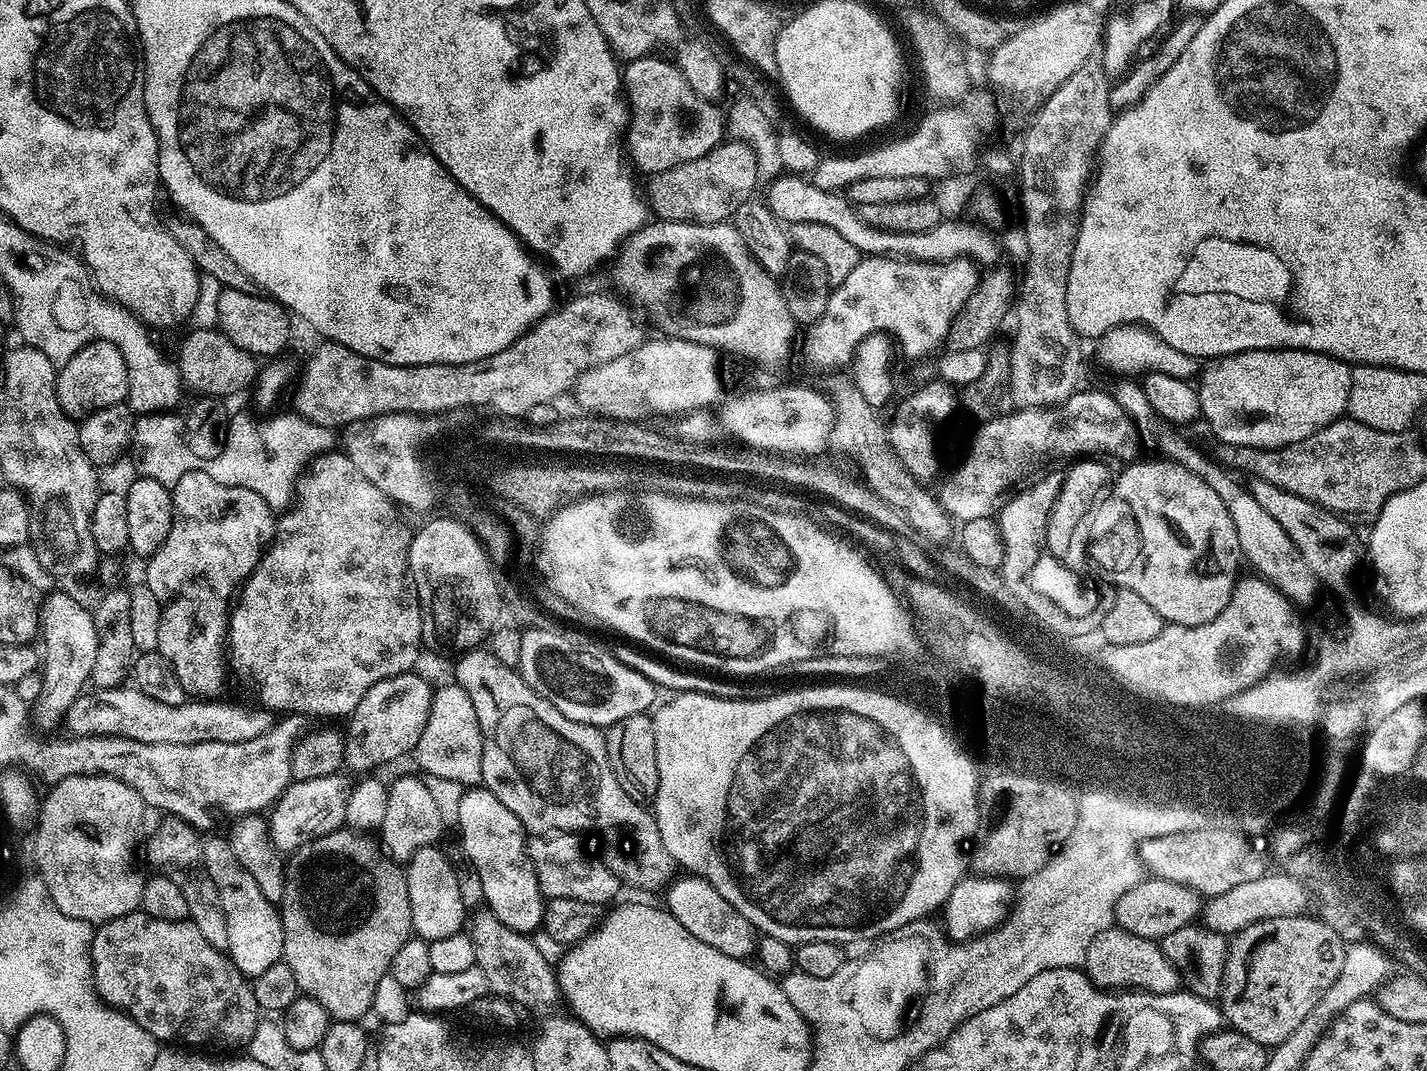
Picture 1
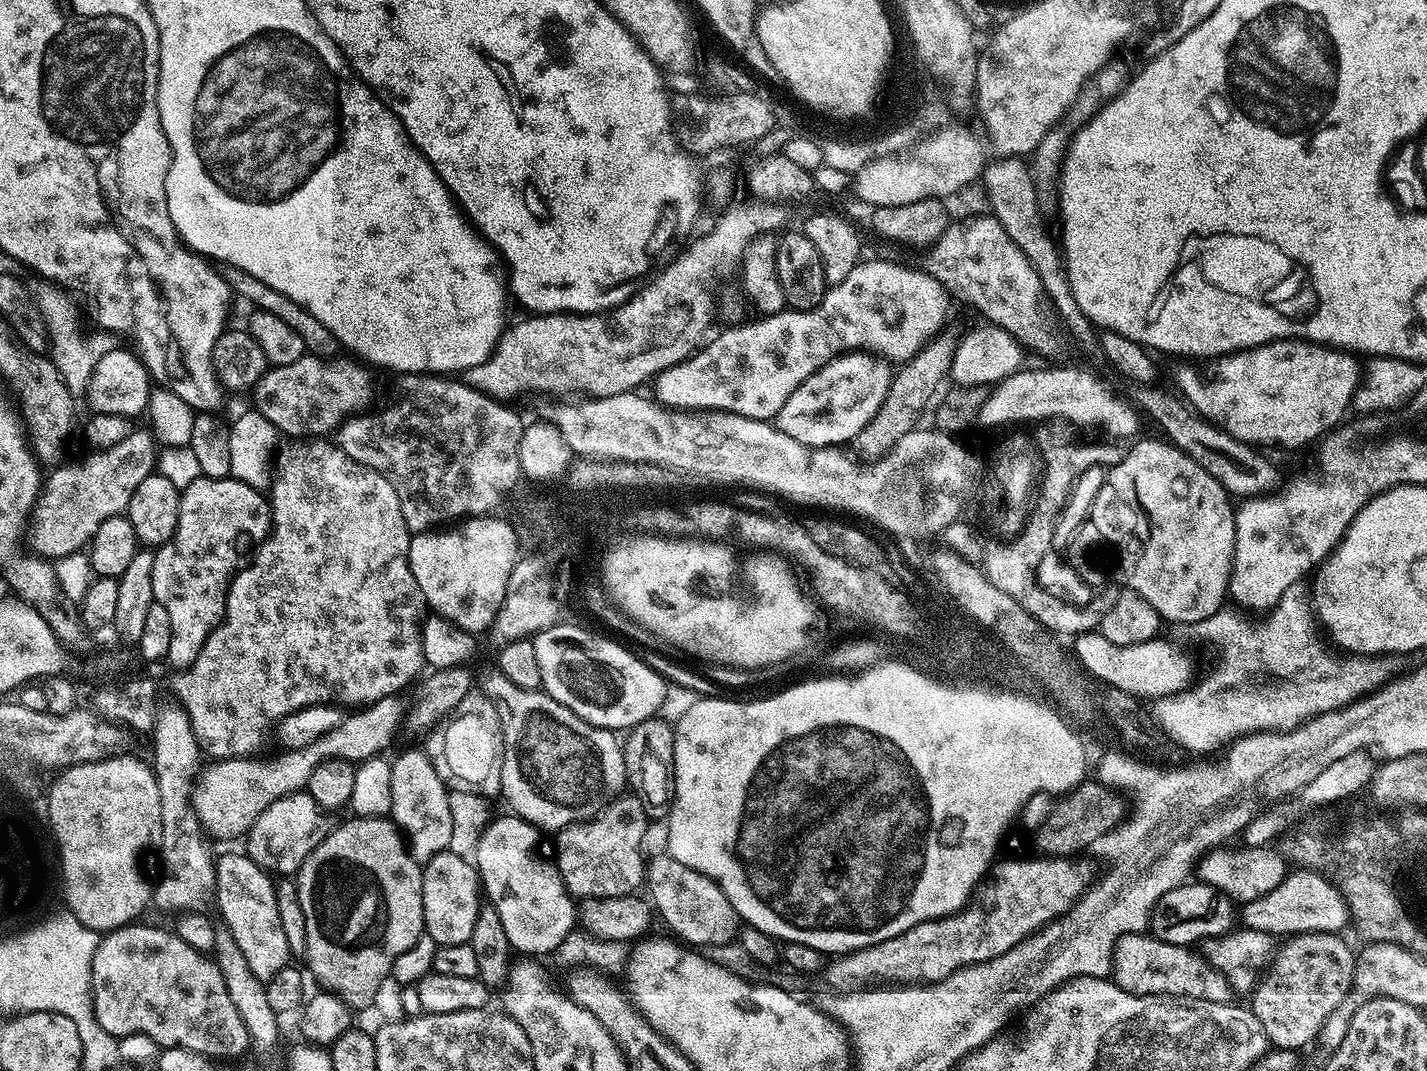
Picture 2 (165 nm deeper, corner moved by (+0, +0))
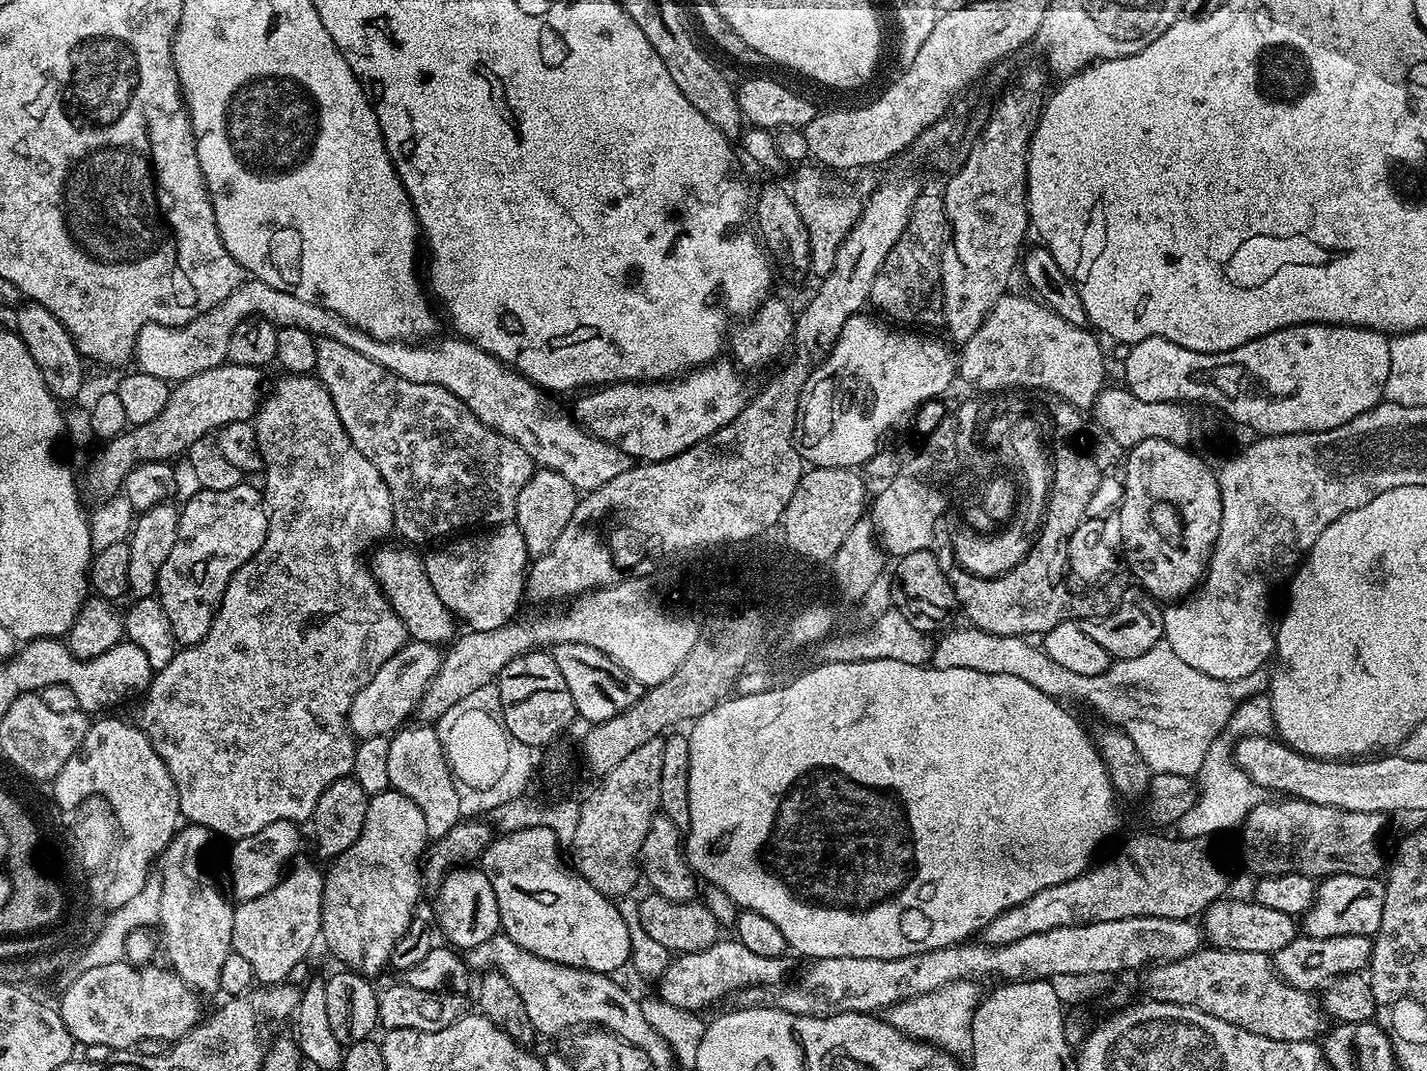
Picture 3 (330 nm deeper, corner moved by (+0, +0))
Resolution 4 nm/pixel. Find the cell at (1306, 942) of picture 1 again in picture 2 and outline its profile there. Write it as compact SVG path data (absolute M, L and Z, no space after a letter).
M1304 932L1301 936L1285 939L1273 957L1263 978L1251 993L1250 1011L1257 1023L1268 1036L1268 1043L1273 1049L1291 1048L1301 1050L1320 1035L1326 1018L1338 1006L1348 992L1352 991L1352 979L1356 969L1356 956L1348 949L1348 944L1334 932Z

